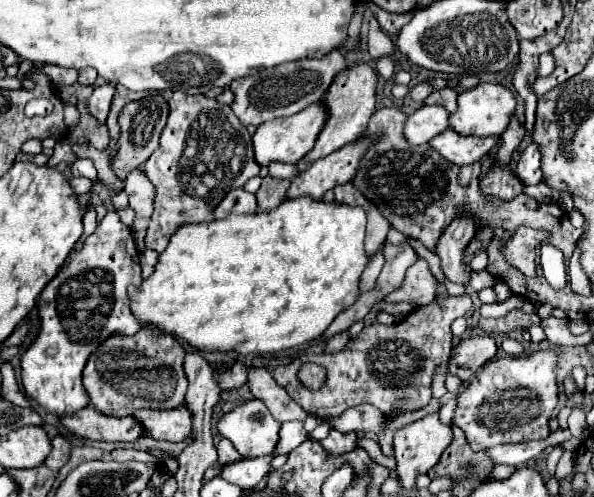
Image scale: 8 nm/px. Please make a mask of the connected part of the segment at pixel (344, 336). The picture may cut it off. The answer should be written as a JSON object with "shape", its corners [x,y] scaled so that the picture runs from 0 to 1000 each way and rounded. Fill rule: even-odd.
{"shape":[[[574,666],[574,670],[567,670],[564,678],[557,678],[557,682],[547,690],[547,698],[551,698],[547,706],[551,706],[551,710],[564,710],[567,702],[577,702],[584,690],[588,690],[588,670],[584,670],[584,666]]]}

